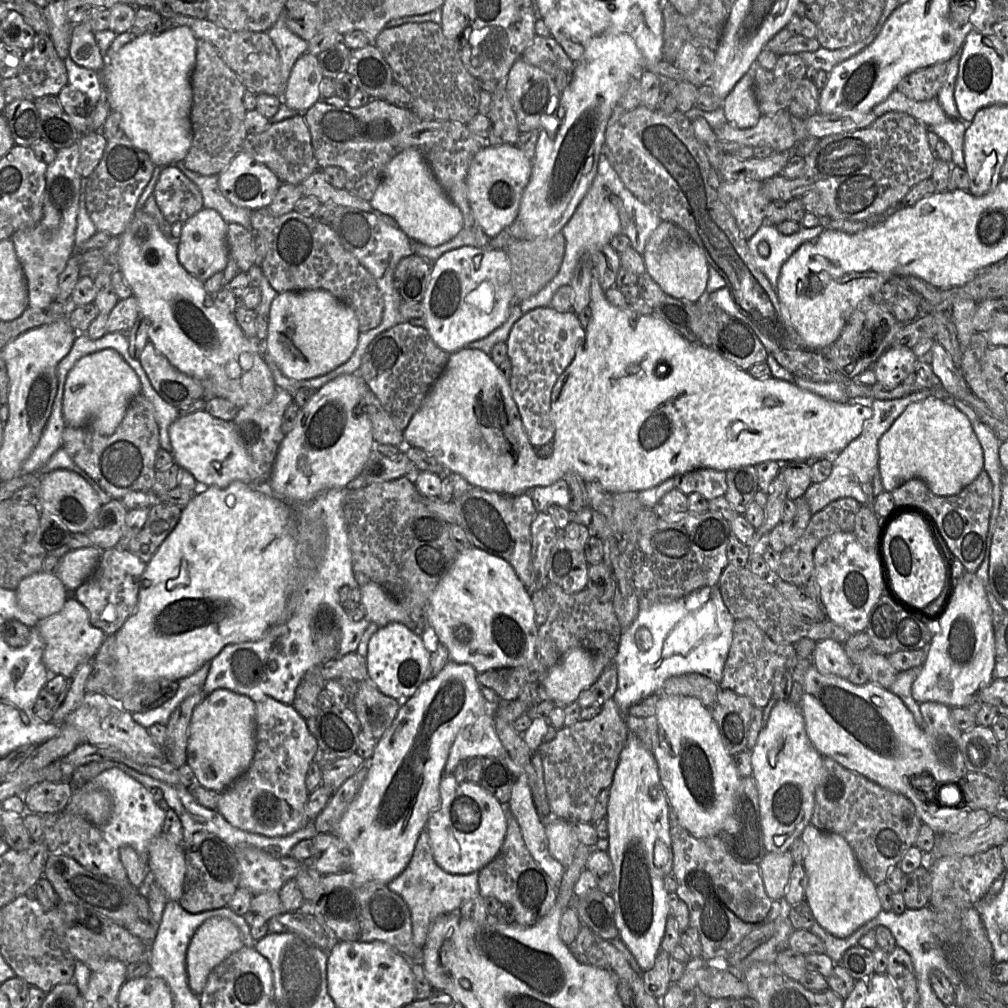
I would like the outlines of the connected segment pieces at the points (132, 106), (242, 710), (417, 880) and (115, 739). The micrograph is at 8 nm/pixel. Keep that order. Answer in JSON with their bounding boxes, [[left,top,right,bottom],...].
[[102,26,197,166],[187,689,256,793],[387,830,479,948],[64,692,166,767]]

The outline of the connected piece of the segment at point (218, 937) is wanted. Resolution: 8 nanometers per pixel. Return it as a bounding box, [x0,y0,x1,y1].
[186,917,244,995]

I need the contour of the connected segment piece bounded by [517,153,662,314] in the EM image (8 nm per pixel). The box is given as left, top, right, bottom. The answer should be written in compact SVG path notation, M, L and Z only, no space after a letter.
M605 153L599 156L595 178L579 203L570 220L562 228L565 237L565 254L557 274L537 293L517 302L525 314L538 307L549 306L550 301L559 287L570 284L574 269L580 259L586 255L598 255L599 250L617 234L626 235L631 246L643 255L646 243L661 223L661 219L636 197L622 182L616 171L610 164Z

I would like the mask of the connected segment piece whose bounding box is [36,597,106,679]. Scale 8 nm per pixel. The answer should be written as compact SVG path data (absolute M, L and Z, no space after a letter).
M68 597L59 612L39 621L36 627L44 642L42 660L45 667L51 675L61 675L66 679L70 678L81 664L94 658L106 637L101 629L91 624L88 611L74 597Z

